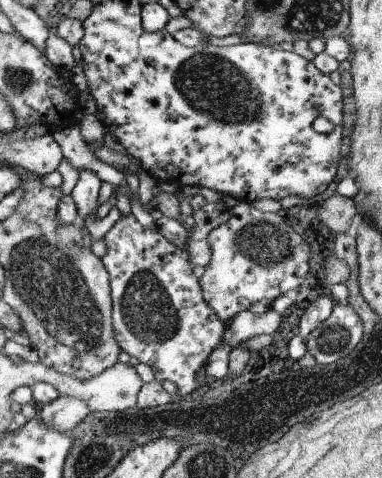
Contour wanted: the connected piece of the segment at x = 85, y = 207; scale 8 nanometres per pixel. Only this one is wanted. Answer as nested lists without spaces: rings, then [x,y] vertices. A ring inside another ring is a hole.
[[[82,169],[78,172],[79,178],[77,178],[77,183],[73,186],[70,196],[77,208],[77,220],[81,222],[83,217],[88,214],[93,214],[96,218],[96,209],[99,206],[96,199],[101,180],[92,171]]]

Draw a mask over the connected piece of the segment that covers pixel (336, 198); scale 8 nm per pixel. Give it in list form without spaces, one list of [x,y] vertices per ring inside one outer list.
[[[334,193],[324,200],[314,213],[317,220],[323,222],[332,233],[344,233],[349,228],[353,216],[357,214],[357,208],[353,198]]]

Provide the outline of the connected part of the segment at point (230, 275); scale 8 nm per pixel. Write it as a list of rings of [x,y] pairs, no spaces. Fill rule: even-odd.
[[[243,201],[230,206],[229,214],[227,222],[222,222],[207,234],[211,258],[198,272],[203,300],[213,314],[223,320],[224,328],[225,320],[231,320],[239,312],[267,312],[277,296],[298,288],[309,268],[307,242],[293,230],[289,221]]]

